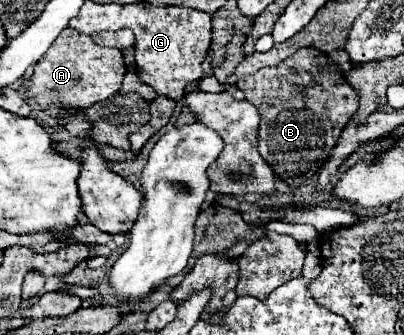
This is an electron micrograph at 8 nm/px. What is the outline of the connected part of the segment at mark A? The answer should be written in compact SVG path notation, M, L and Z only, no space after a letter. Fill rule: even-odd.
M64 28L44 58L36 64L34 74L28 80L22 78L20 90L34 98L50 118L62 124L62 120L84 112L92 104L102 102L118 92L124 72L126 64L118 48L102 48L94 44L90 36L80 34L74 28Z

